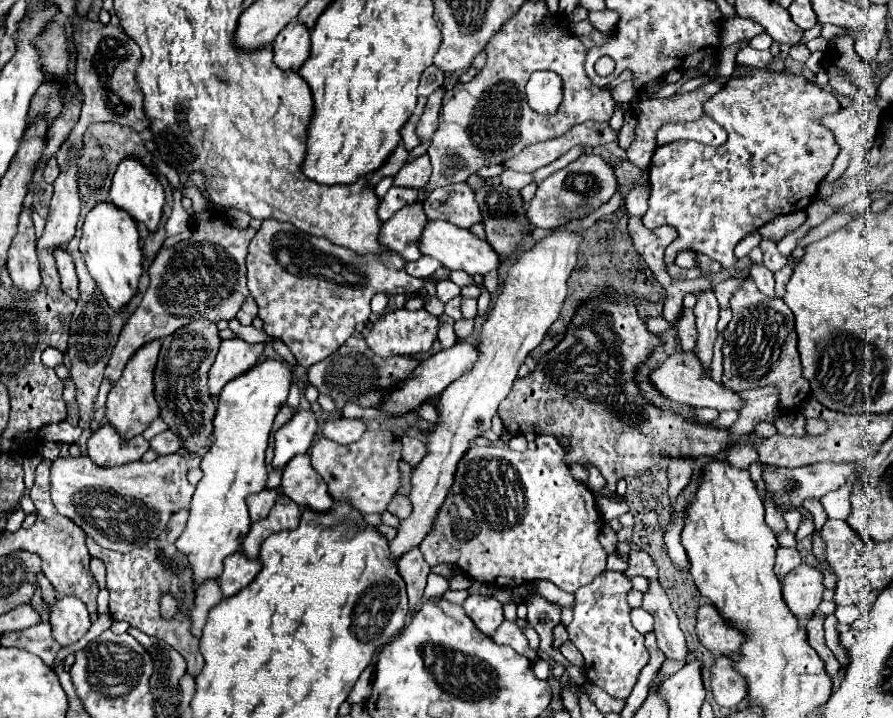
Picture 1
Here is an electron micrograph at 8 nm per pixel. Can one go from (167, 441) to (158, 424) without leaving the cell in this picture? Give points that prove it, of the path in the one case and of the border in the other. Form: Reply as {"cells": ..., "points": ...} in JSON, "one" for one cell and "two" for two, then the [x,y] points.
{"cells":"two","points":[[149,441],[151,441],[151,439],[153,439],[155,435],[159,435],[159,433],[163,433],[163,431],[167,431],[170,428]]}

